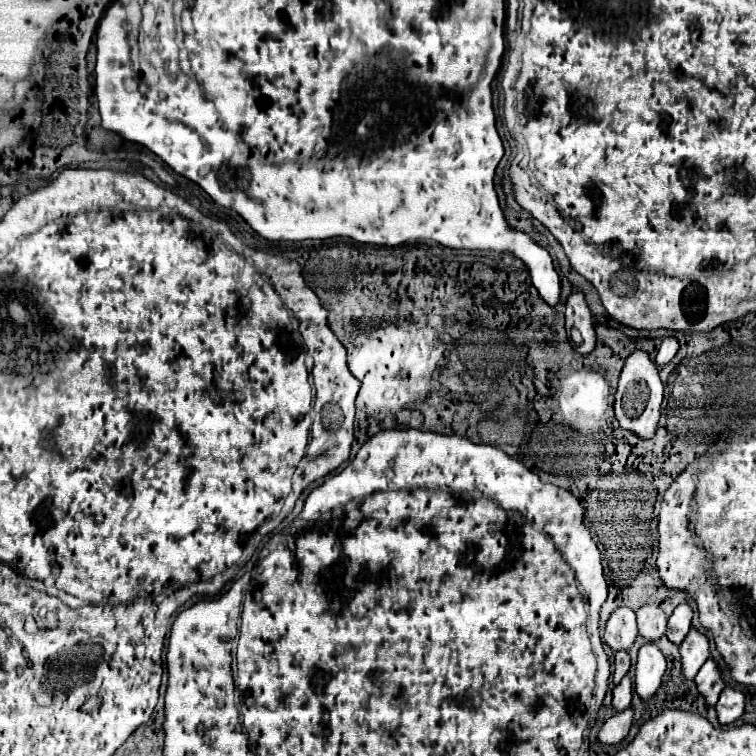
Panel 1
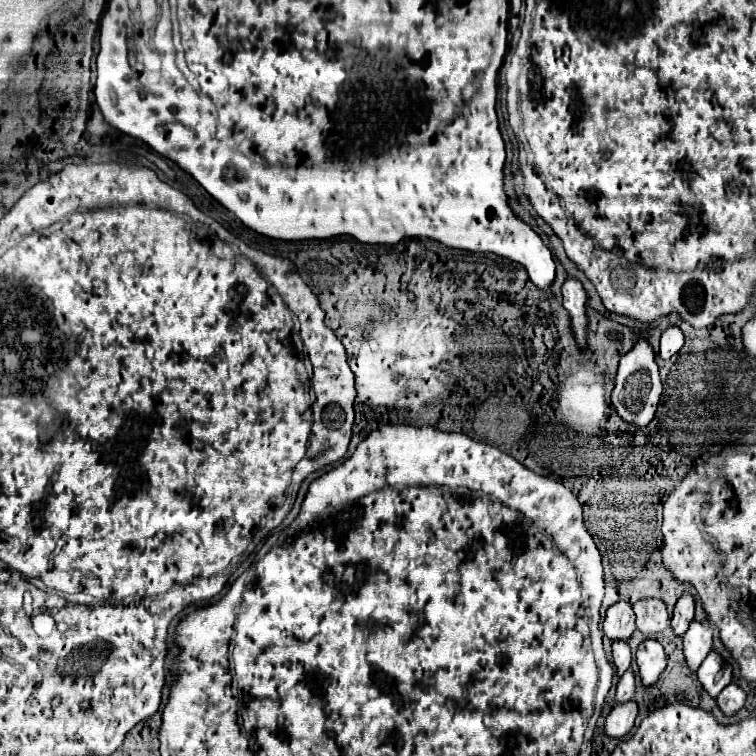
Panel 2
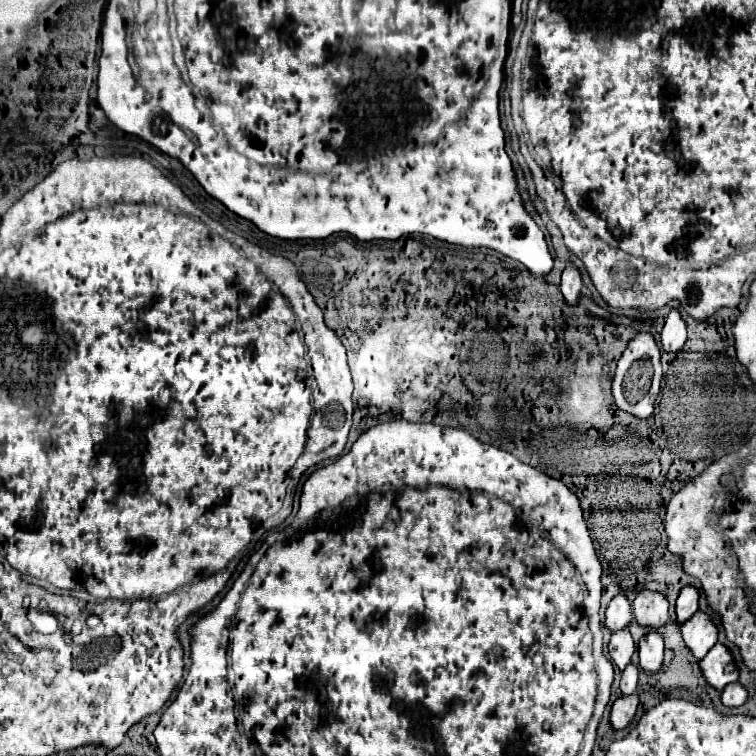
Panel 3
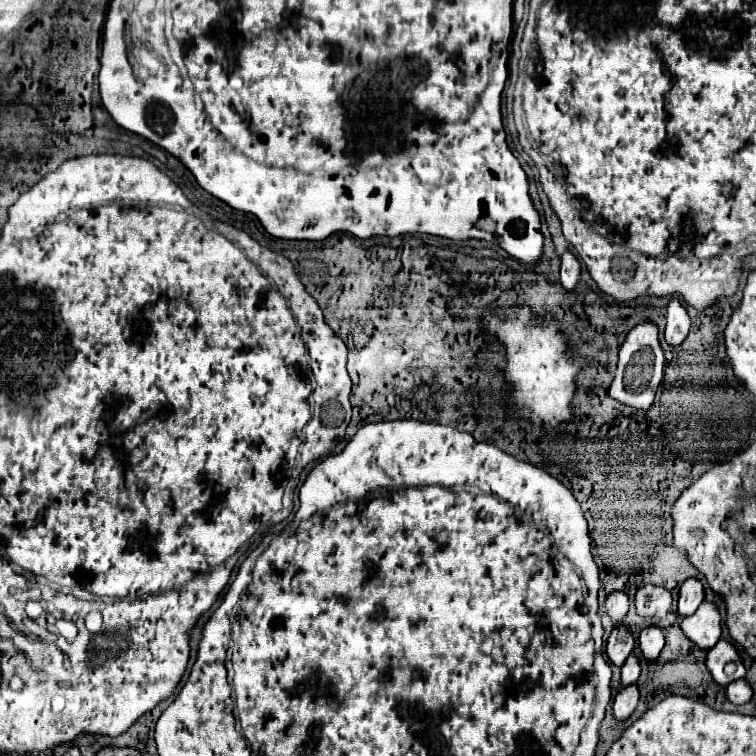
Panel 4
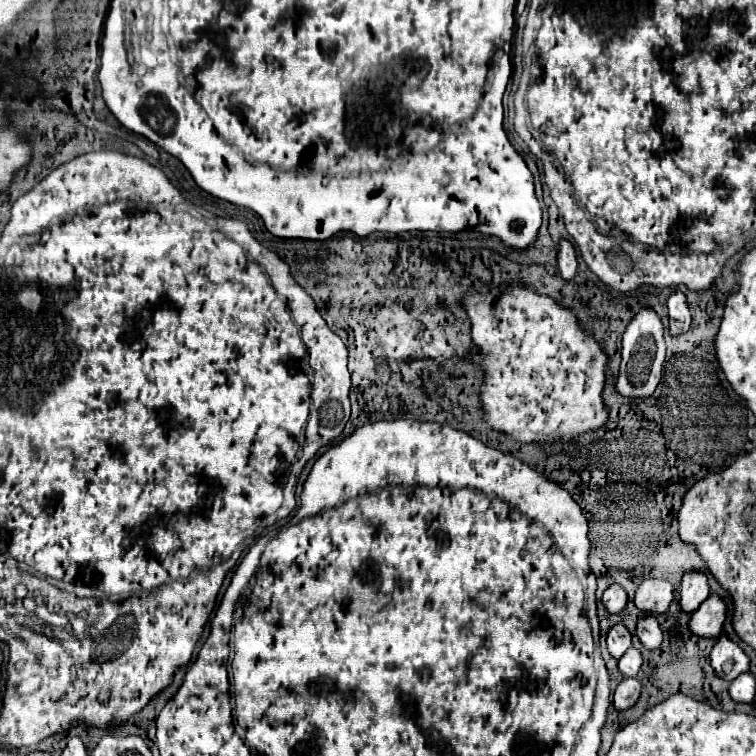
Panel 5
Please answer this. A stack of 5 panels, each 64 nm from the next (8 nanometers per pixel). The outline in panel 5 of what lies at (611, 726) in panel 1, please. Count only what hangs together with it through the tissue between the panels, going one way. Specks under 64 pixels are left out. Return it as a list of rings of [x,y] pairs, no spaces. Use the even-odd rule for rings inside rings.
[[[624,678],[614,692],[612,704],[618,712],[626,712],[638,702],[638,696],[640,696],[640,682],[636,678]]]

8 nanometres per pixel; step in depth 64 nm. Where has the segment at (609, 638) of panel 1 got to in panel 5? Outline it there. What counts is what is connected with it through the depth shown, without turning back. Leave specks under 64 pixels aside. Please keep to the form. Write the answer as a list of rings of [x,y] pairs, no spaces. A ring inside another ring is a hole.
[[[612,584],[602,596],[602,604],[610,614],[620,614],[626,608],[626,602],[628,602],[628,596],[618,584]]]

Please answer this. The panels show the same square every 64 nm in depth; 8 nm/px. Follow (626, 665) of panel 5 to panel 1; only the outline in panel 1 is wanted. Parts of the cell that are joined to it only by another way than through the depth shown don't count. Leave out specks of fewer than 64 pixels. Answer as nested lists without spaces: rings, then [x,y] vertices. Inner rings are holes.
[[[628,676],[622,678],[622,682],[612,690],[612,708],[616,712],[622,712],[630,706],[632,702],[632,682]]]

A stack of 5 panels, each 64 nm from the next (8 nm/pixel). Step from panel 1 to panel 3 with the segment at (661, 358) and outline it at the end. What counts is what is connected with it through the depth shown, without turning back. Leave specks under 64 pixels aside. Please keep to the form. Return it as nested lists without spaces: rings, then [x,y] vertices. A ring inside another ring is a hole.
[[[672,310],[668,314],[660,336],[662,336],[660,342],[662,342],[664,352],[678,352],[684,346],[684,342],[686,342],[686,322],[682,320],[678,310]]]

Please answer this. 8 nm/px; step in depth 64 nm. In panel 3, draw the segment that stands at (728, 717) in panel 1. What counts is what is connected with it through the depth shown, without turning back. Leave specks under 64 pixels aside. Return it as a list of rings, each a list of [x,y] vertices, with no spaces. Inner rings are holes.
[[[732,682],[732,684],[728,684],[728,686],[722,690],[722,694],[720,694],[722,704],[728,706],[728,708],[742,706],[742,704],[746,702],[746,698],[748,698],[748,692],[744,690],[744,686],[742,686],[740,682]]]

